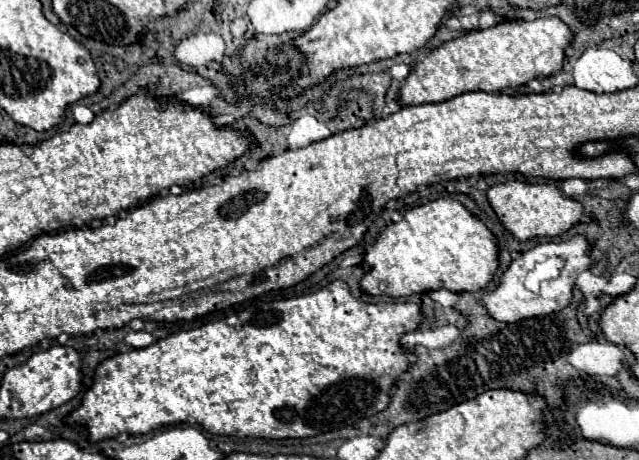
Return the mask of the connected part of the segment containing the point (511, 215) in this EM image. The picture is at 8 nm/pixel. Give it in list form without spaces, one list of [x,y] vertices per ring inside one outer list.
[[[507,181],[491,187],[487,191],[487,199],[501,225],[517,241],[529,241],[533,237],[559,237],[567,233],[573,225],[577,225],[583,217],[583,205],[575,199],[565,197],[555,185],[549,183],[529,185],[521,181]]]

